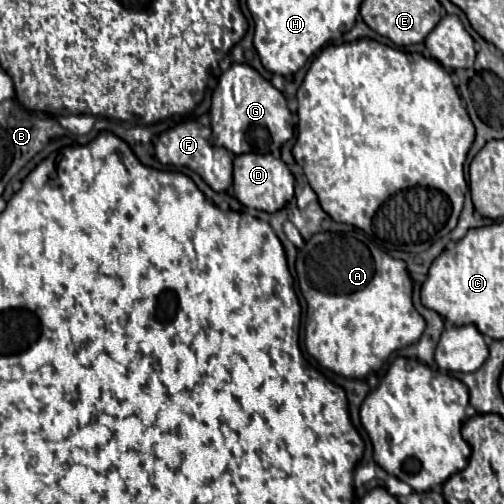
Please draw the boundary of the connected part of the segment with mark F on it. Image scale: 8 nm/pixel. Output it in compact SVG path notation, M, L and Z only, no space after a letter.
M183 121L183 123L175 125L173 129L167 129L159 135L159 141L155 145L155 157L163 165L177 165L177 167L193 169L195 173L201 175L201 179L213 191L227 191L229 185L233 183L233 179L231 179L231 175L233 175L233 169L231 169L233 155L223 147L211 145L209 135L211 135L211 127L201 125L197 121Z

